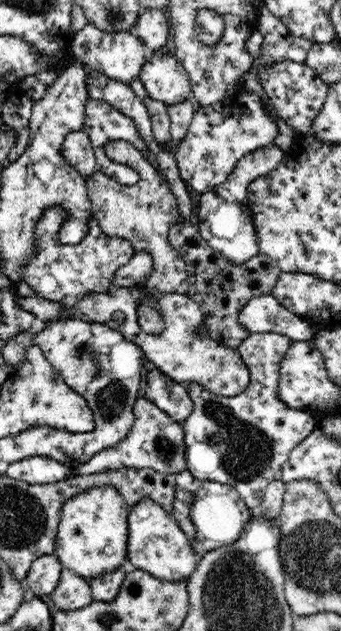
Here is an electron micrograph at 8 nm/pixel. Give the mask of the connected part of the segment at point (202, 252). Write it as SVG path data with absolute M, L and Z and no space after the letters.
M189 222L172 226L168 239L169 246L187 265L189 288L186 294L201 307L208 335L224 347L236 348L251 334L238 323L240 310L252 298L272 294L282 270L272 258L261 253L243 264L235 265L223 253L213 250L199 234L198 225Z

